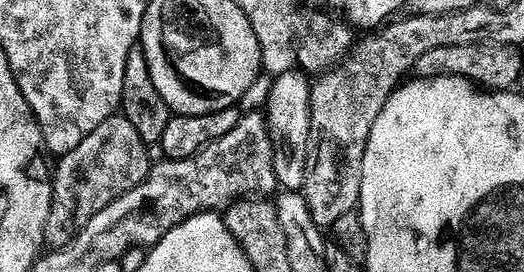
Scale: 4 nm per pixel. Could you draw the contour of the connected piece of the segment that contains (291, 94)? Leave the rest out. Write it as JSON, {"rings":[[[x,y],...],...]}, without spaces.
{"rings":[[[291,70],[277,73],[270,84],[270,93],[266,96],[265,116],[270,125],[274,142],[274,166],[283,170],[285,187],[290,190],[301,189],[304,182],[304,166],[306,165],[306,135],[310,129],[310,86],[311,81],[305,76]]]}

